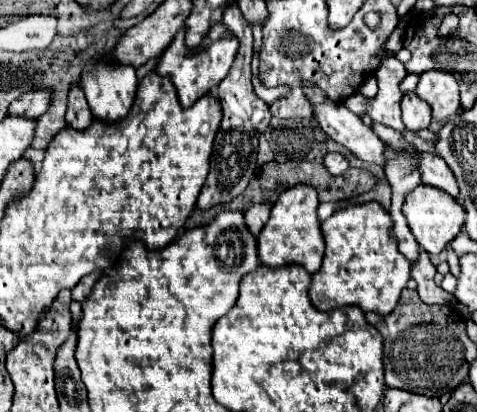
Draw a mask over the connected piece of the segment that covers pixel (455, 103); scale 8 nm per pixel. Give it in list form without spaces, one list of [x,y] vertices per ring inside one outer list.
[[[444,71],[422,73],[414,93],[432,107],[432,117],[438,121],[446,121],[460,109],[458,83],[450,73]]]

